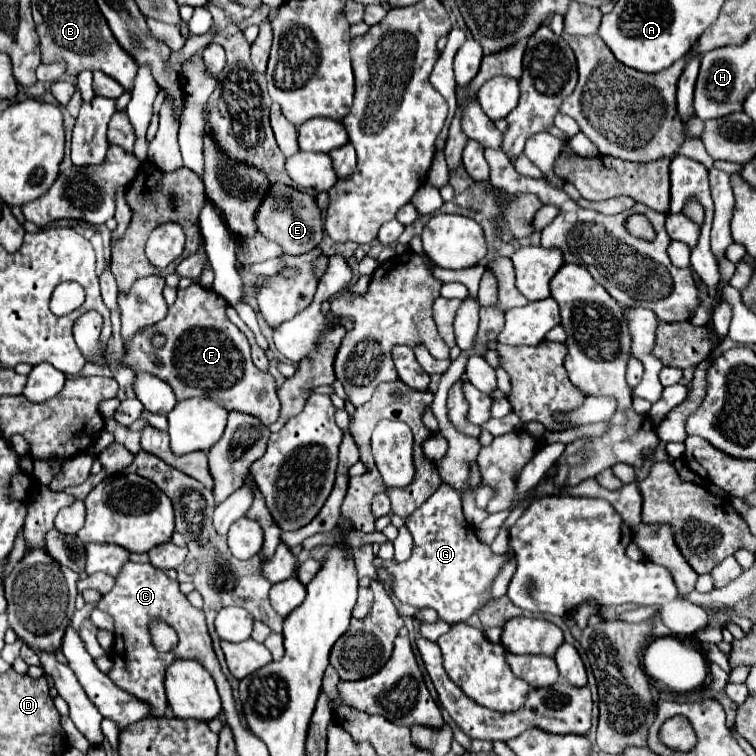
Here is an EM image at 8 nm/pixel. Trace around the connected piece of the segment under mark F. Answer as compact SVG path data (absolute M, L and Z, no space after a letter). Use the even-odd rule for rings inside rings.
M192 284L186 290L178 290L178 300L168 308L166 320L154 324L154 328L136 334L128 352L126 362L134 372L150 372L160 380L168 382L176 394L176 400L192 396L210 398L226 410L238 410L260 418L262 424L270 426L280 412L280 400L276 396L276 380L256 370L250 358L250 344L246 336L228 320L228 302L222 300L214 290ZM156 334L166 338L164 346L152 346Z

